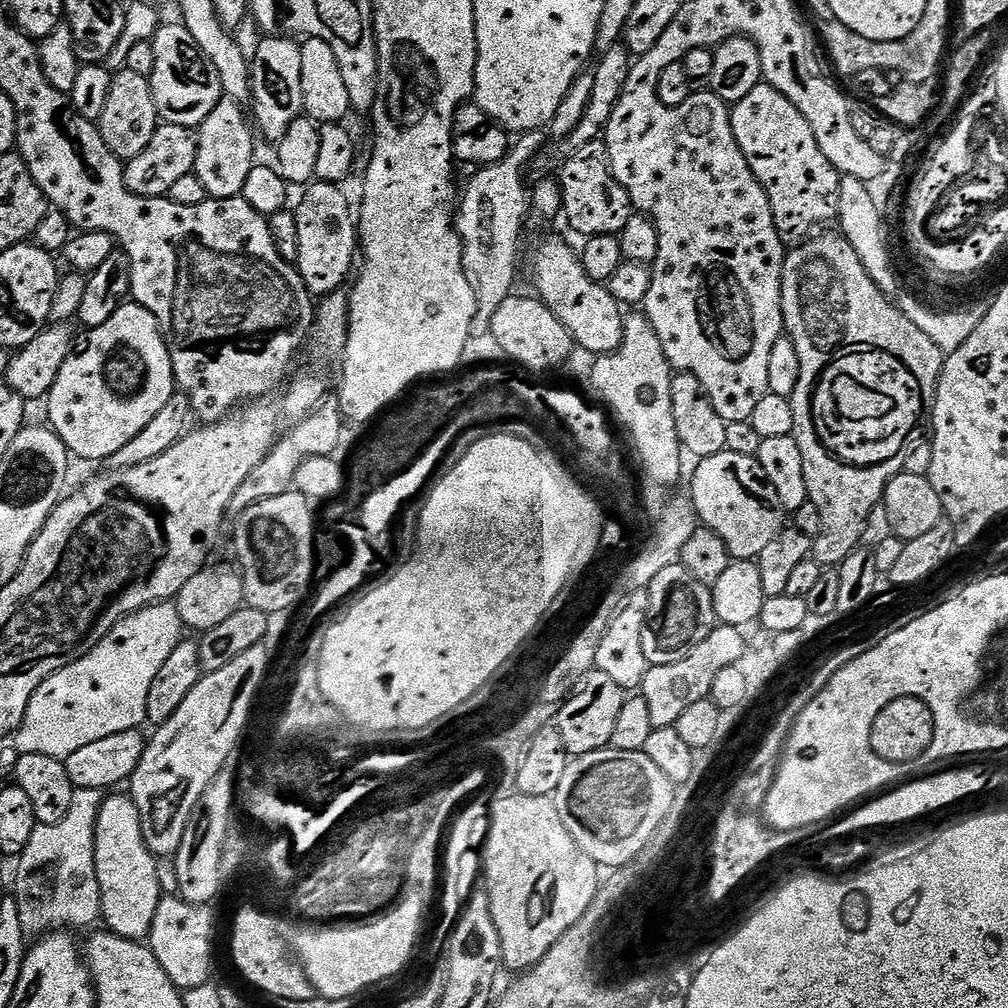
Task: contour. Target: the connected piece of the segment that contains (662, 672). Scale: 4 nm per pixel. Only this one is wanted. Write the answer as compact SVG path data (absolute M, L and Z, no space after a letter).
M720 624L713 627L710 634L682 662L670 662L666 666L651 665L644 675L642 695L646 698L646 706L650 710L650 722L653 728L671 728L682 718L682 713L694 706L694 702L709 699L714 686L714 678L726 670L731 664L739 665L745 659L744 635L741 629Z

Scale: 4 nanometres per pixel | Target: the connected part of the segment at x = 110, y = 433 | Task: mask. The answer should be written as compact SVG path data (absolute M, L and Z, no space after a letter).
M138 303L121 304L107 322L102 322L102 326L87 329L83 334L84 340L75 341L62 370L58 370L54 386L48 391L47 423L58 434L58 438L62 438L73 457L107 462L158 415L158 410L162 410L166 402L170 402L173 392L177 391L176 379L158 322L150 310Z

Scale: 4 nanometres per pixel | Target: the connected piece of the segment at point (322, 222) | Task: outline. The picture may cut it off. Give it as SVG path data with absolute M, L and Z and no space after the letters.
M316 180L303 189L304 197L294 208L298 222L298 254L294 267L316 298L341 291L349 283L358 260L358 220L354 215L353 201L352 204L348 201L342 189L340 184Z

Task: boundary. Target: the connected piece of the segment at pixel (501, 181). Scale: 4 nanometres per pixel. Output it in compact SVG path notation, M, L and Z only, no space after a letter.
M535 128L530 130L526 134L520 134L511 141L510 147L508 149L507 156L502 157L498 162L493 164L483 165L479 170L473 171L476 172L472 176L472 181L468 184L468 189L463 189L462 195L459 197L458 205L460 204L460 209L457 207L454 212L454 227L456 233L460 236L460 241L462 242L462 250L464 251L464 273L468 276L468 281L472 284L472 289L476 292L476 313L474 314L474 322L472 323L472 335L471 339L476 340L488 340L490 333L492 331L492 319L494 314L498 310L498 306L502 306L502 302L506 302L508 296L513 295L514 289L512 288L516 284L516 259L520 256L520 231L524 228L524 219L529 219L530 216L530 192L526 187L524 188L524 167L527 166L528 160L535 158L536 154L539 152L540 147L544 143L550 140L549 133L545 131L544 128Z

